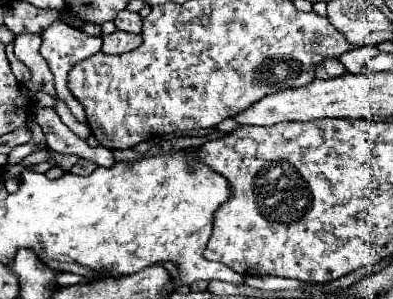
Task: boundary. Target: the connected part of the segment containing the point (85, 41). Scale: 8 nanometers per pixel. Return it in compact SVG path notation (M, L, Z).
M54 22L54 24L50 24L50 28L46 28L46 30L42 32L42 44L44 44L44 60L48 62L48 66L50 66L52 74L54 74L54 78L56 78L56 84L54 84L56 96L58 96L62 102L66 102L66 106L70 108L70 112L76 116L78 122L86 122L86 114L84 114L82 104L74 98L74 94L72 94L70 88L68 88L68 72L70 72L70 68L74 68L74 66L80 64L82 60L86 60L86 58L94 56L96 52L100 52L102 40L100 40L100 38L94 38L94 36L88 36L86 32L82 32L82 30L78 30L78 28L72 28L72 26L68 26L66 22Z

